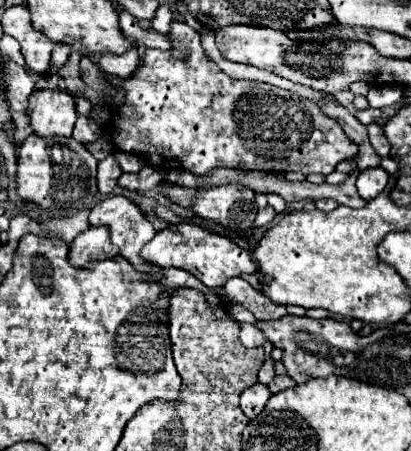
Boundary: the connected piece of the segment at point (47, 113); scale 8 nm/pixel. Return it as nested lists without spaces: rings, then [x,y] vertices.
[[[62,89],[34,91],[28,99],[30,127],[38,137],[72,137],[76,123],[74,95]]]

